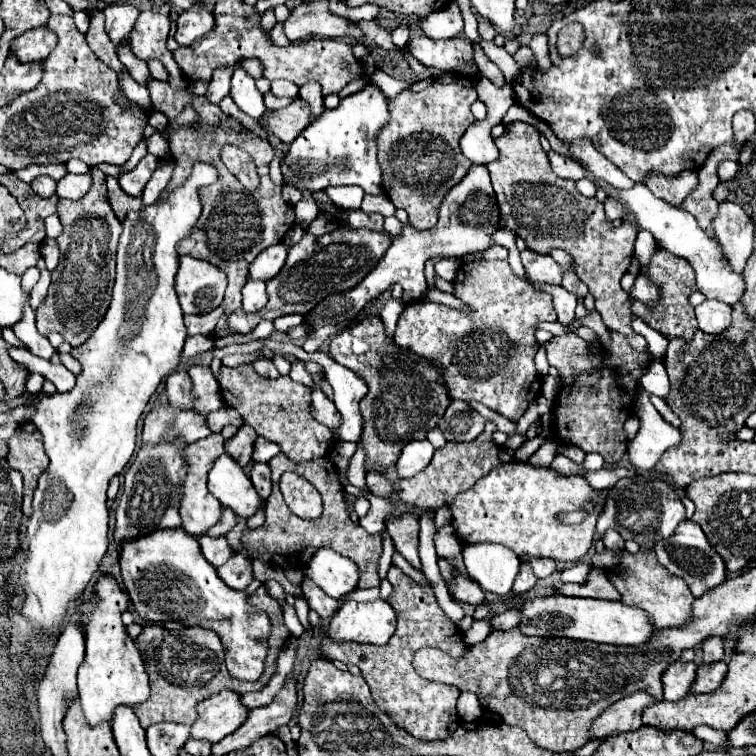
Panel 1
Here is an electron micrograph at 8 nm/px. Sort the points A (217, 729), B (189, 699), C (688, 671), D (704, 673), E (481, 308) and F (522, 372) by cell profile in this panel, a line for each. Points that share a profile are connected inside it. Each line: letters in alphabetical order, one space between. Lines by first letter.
A
B
C
D
E F

